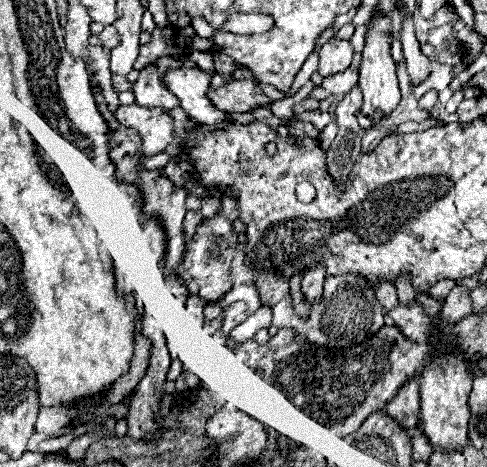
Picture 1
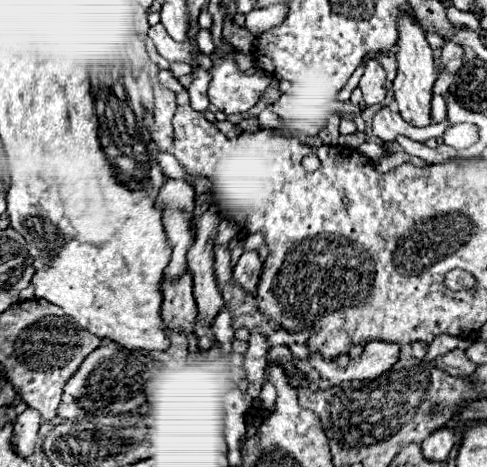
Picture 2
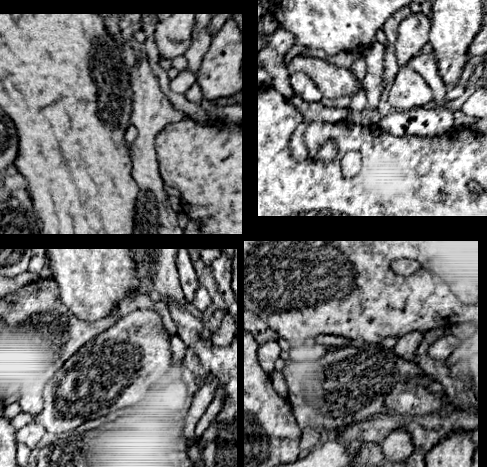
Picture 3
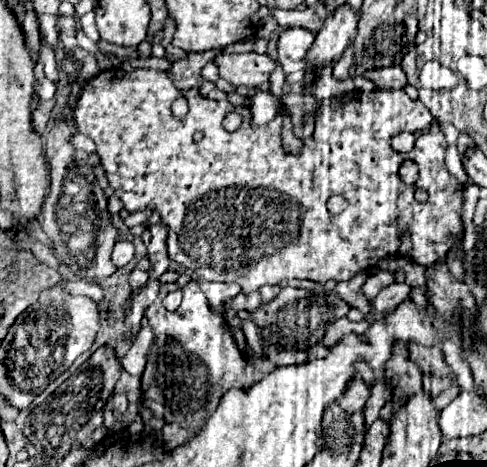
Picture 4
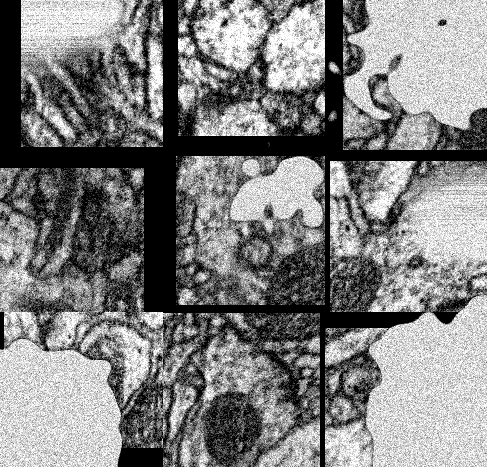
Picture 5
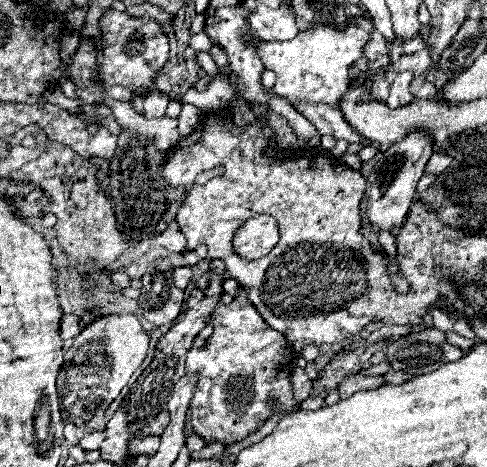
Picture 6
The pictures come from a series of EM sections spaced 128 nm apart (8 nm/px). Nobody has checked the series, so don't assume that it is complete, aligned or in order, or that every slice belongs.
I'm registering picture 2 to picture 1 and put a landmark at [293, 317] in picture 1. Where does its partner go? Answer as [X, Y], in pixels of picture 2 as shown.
[325, 358]

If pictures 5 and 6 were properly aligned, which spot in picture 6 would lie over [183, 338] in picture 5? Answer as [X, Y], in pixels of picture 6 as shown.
[205, 306]

